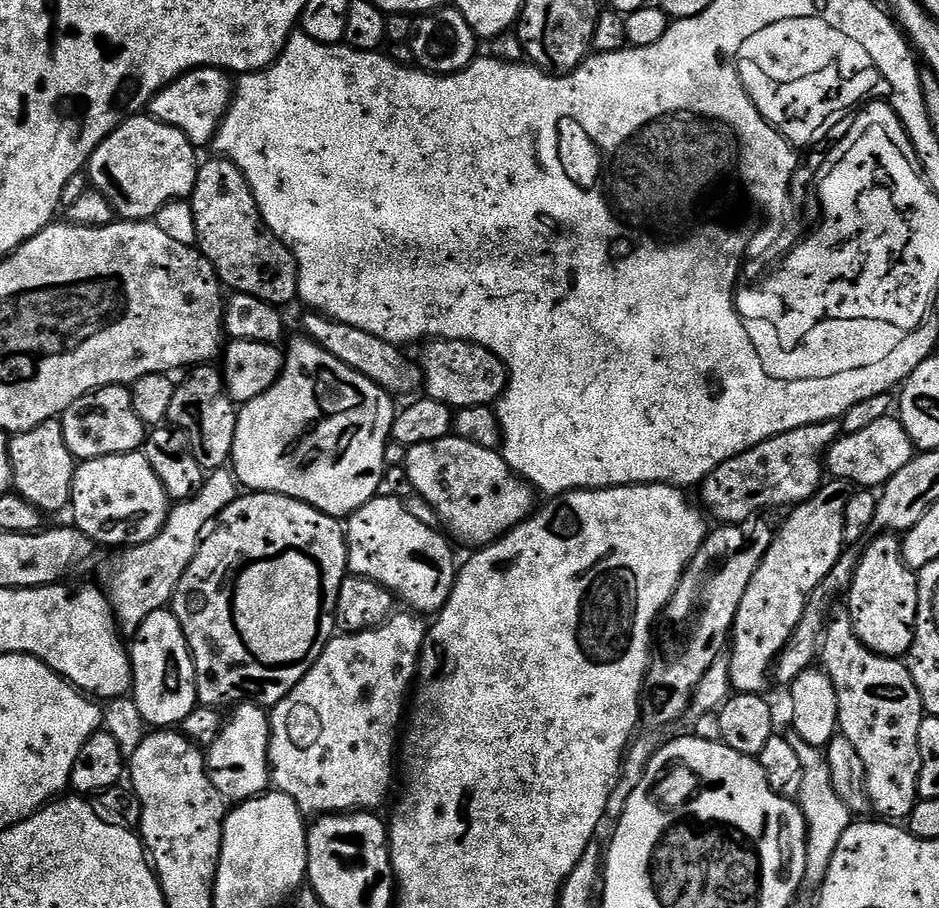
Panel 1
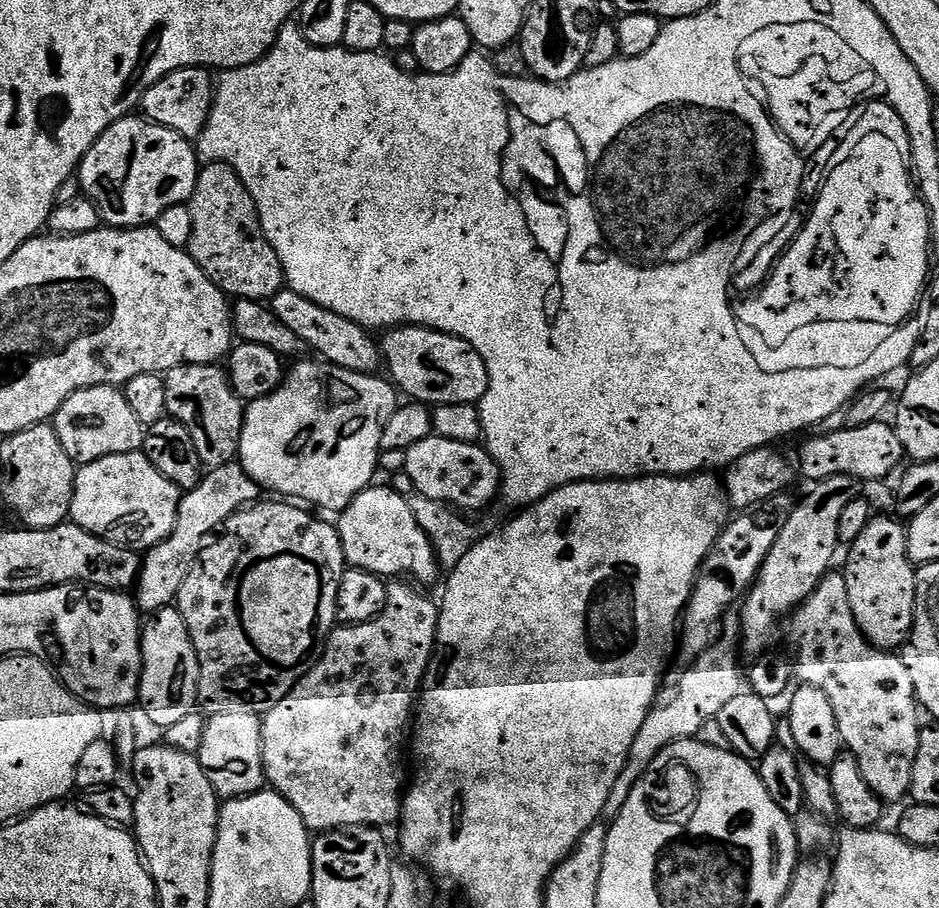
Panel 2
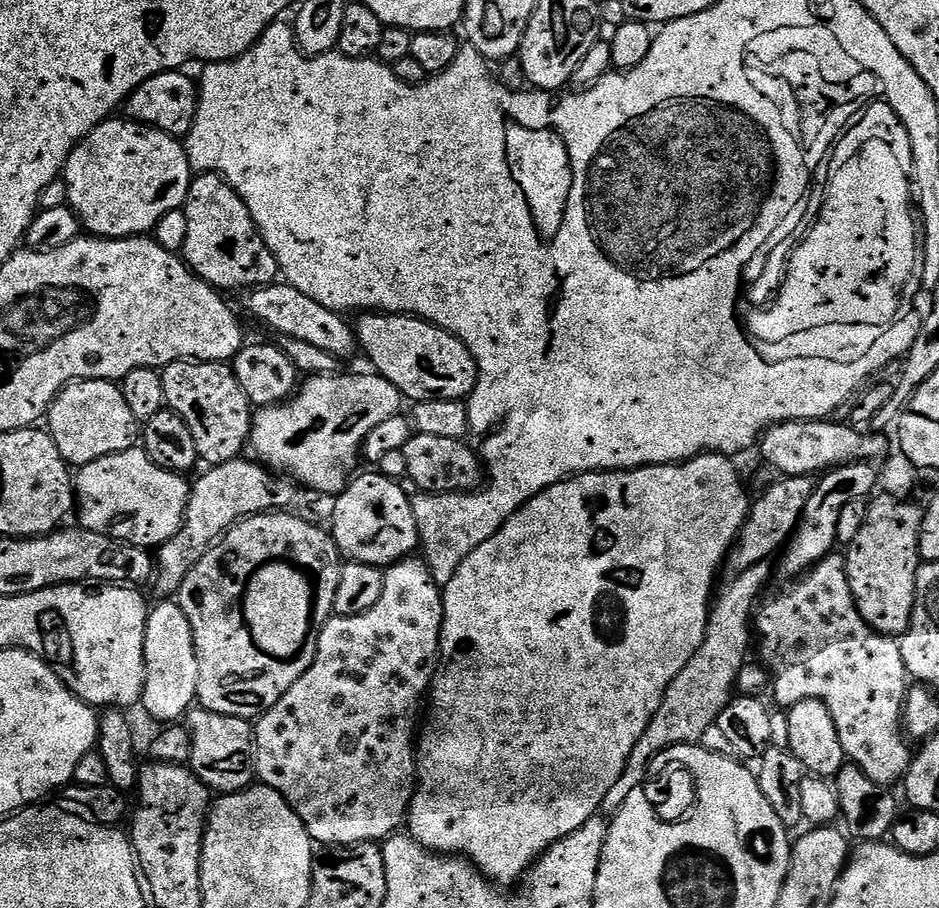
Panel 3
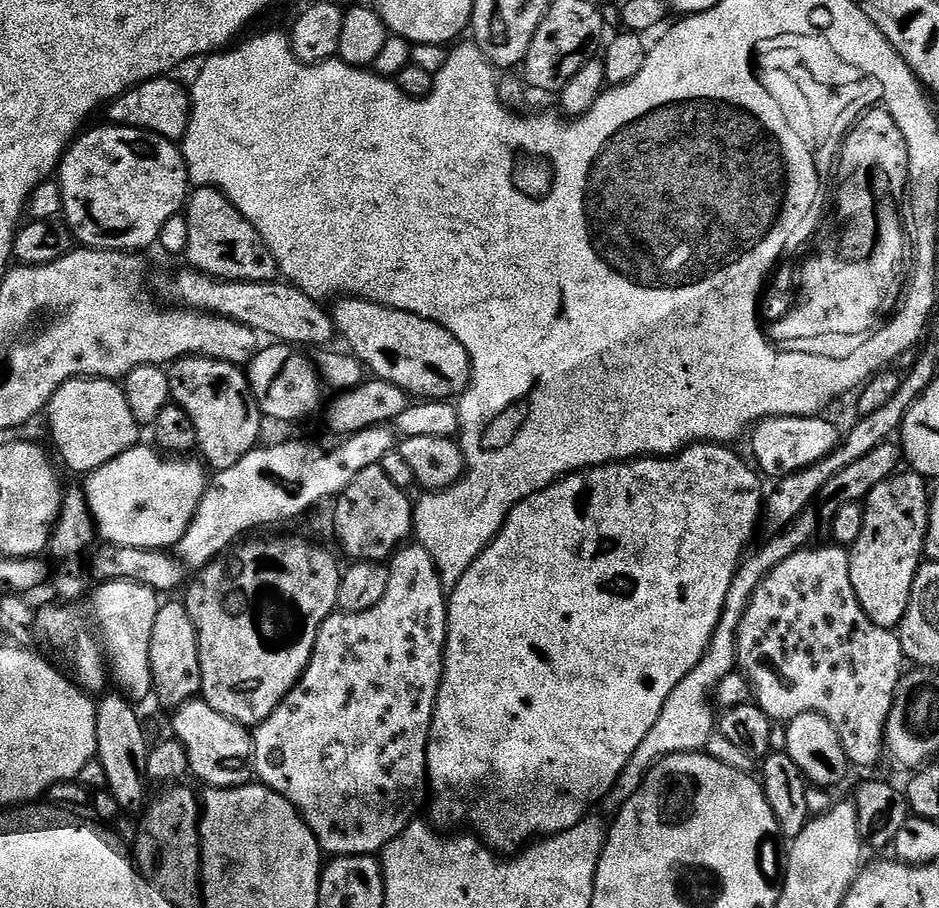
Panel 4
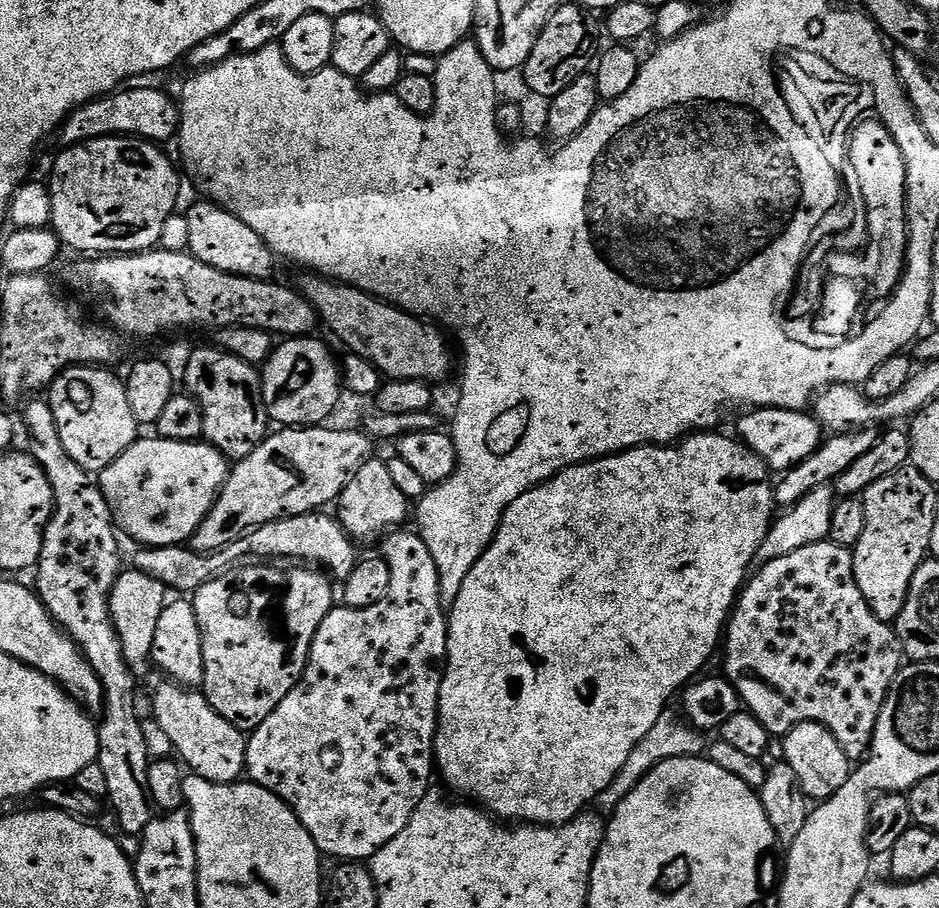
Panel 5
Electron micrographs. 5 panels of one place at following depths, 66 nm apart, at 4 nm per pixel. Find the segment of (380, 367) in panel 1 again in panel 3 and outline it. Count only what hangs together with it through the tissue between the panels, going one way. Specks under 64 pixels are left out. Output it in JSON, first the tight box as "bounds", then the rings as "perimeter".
{"bounds":[247,282,358,358],"perimeter":[[[286,282],[268,284],[247,293],[248,308],[268,328],[273,328],[280,336],[298,338],[301,342],[310,342],[310,346],[318,346],[318,350],[326,350],[326,354],[334,354],[338,358],[357,355],[358,341],[355,327],[347,324],[345,317],[334,310],[326,310],[326,306],[314,302],[314,298],[306,298],[302,290],[290,286]]]}

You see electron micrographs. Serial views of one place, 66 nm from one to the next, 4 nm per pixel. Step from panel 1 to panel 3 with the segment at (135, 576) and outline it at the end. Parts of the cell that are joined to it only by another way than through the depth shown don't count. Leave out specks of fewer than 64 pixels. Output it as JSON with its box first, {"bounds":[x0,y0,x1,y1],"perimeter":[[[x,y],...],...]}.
{"bounds":[154,458,297,598],"perimeter":[[[247,458],[231,460],[207,469],[205,476],[200,476],[191,485],[188,494],[188,509],[184,515],[184,524],[158,549],[158,575],[154,581],[164,598],[172,598],[180,591],[180,583],[198,566],[212,545],[219,541],[228,529],[236,525],[237,520],[247,516],[261,516],[264,512],[284,510],[296,496],[297,485],[291,479],[281,478],[259,462]]]}

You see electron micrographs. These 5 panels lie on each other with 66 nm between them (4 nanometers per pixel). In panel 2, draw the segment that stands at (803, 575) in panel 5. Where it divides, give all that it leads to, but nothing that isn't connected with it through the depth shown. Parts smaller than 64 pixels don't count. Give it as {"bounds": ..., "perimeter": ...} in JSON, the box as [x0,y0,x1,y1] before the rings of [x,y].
{"bounds":[787,570,922,802],"perimeter":[[[836,570],[829,571],[828,575],[822,577],[820,585],[791,613],[787,624],[788,640],[796,644],[795,679],[801,685],[822,690],[826,698],[830,698],[834,714],[838,718],[843,747],[856,757],[862,778],[866,778],[870,790],[874,790],[885,802],[907,797],[912,791],[914,762],[918,758],[922,712],[918,707],[914,682],[910,682],[910,670],[904,665],[903,659],[891,651],[875,648],[864,637],[854,618],[854,610],[850,610],[846,582]]]}

